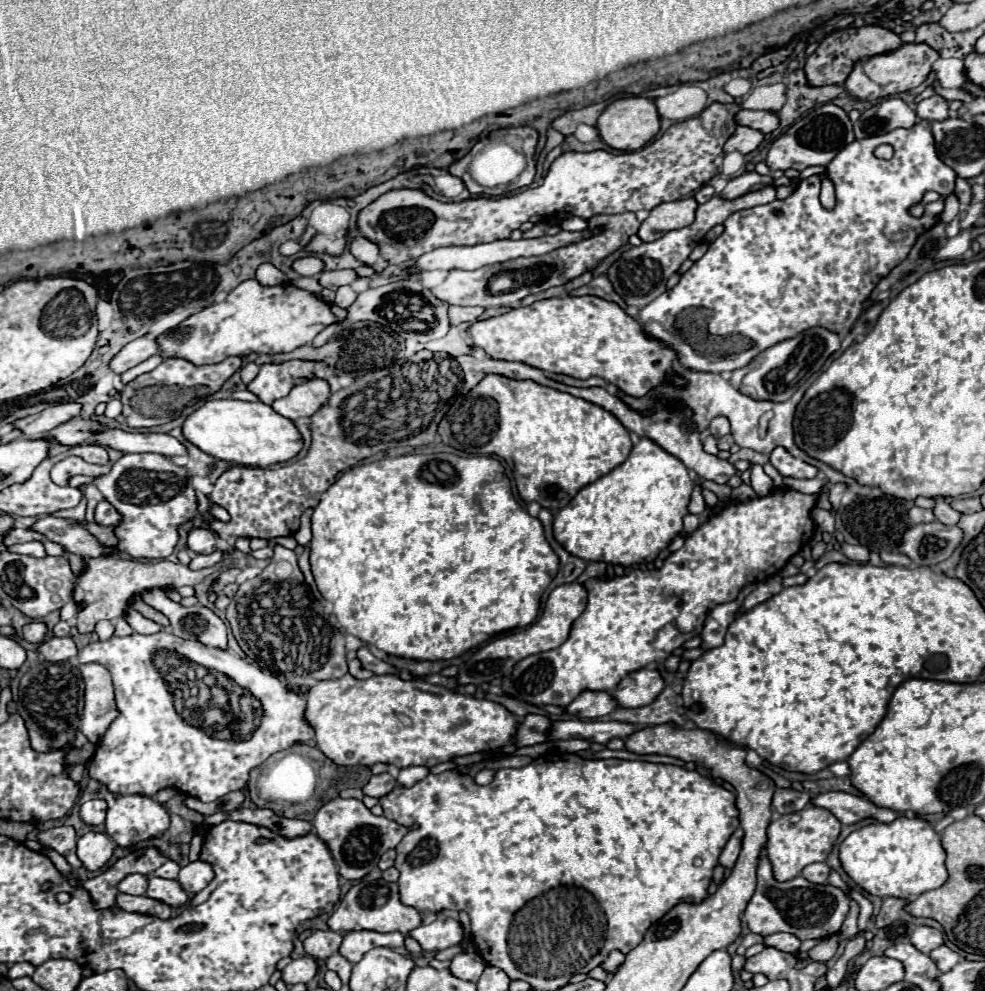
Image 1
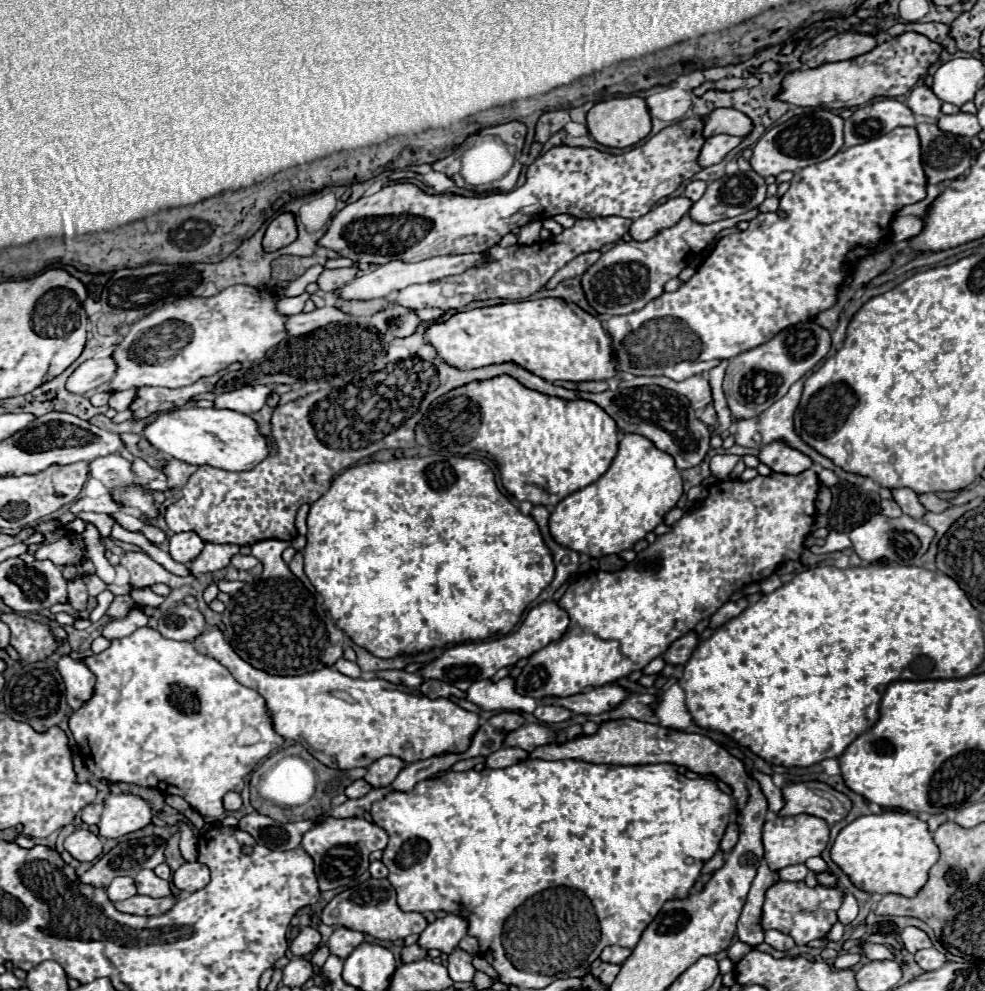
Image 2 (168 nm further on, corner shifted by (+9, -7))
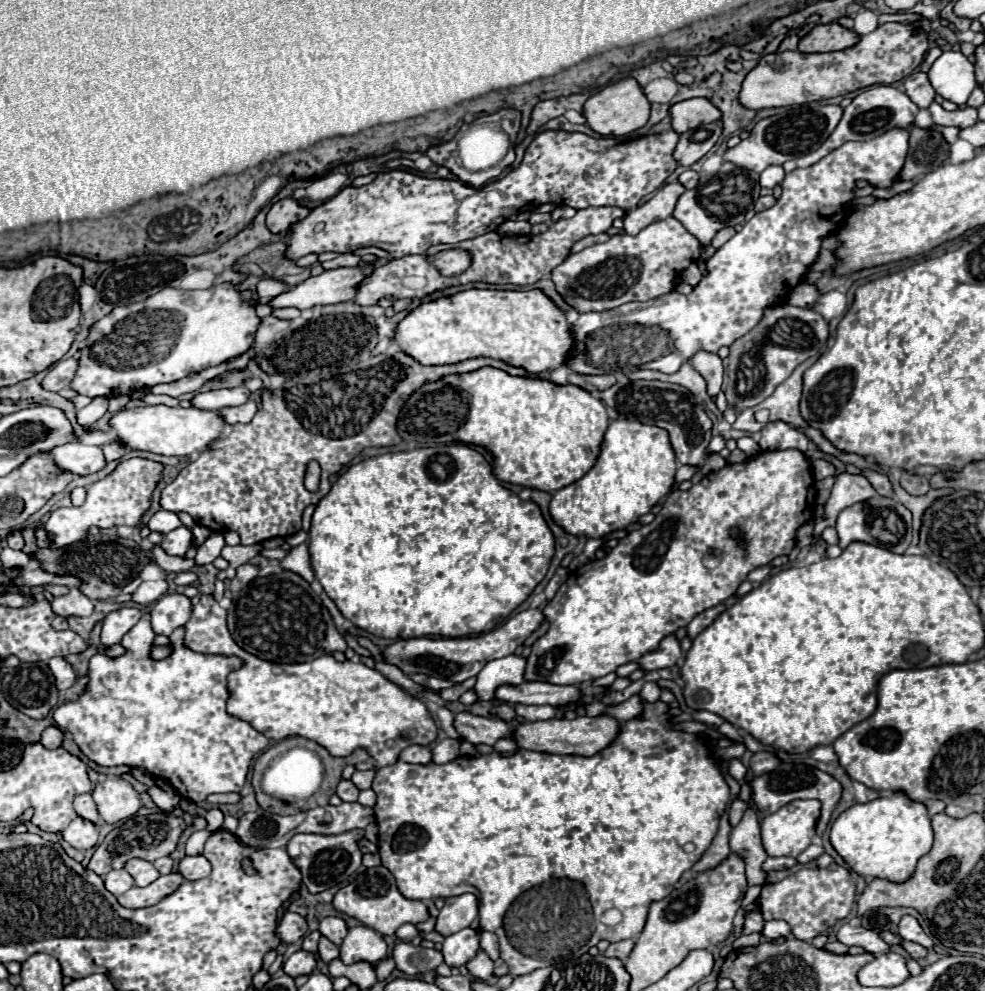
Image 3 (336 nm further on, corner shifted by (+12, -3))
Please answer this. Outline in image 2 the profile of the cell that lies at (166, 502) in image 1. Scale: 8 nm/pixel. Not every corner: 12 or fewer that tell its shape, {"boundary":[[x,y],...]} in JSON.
{"boundary":[[119,454],[89,462],[89,474],[115,500],[157,516],[147,490],[133,484],[129,460]]}

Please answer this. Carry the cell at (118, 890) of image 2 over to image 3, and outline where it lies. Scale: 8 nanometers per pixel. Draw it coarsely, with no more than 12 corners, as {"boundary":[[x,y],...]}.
{"boundary":[[122,868],[104,876],[106,890],[114,896],[134,886],[134,878]]}

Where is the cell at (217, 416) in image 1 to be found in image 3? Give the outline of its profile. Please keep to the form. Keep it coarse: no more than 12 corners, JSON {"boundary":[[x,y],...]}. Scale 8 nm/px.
{"boundary":[[138,406],[110,420],[132,450],[184,456],[212,450],[218,412]]}

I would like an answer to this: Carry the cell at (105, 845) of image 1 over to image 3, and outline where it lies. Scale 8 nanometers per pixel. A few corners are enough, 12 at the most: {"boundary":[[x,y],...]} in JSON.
{"boundary":[[74,818],[62,838],[88,850],[98,842],[98,830],[84,818]]}

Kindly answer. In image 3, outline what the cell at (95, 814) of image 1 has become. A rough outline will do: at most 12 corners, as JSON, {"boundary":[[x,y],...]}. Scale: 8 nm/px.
{"boundary":[[90,794],[74,800],[78,816],[90,822],[102,822]]}

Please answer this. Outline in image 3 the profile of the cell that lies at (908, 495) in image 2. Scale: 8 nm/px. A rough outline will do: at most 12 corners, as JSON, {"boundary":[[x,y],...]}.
{"boundary":[[864,470],[868,482],[880,496],[894,496],[894,486],[886,474]]}

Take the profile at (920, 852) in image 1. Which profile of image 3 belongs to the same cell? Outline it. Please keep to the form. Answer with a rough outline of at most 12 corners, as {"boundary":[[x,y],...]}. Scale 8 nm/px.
{"boundary":[[902,792],[854,804],[830,842],[856,874],[906,882],[932,848]]}

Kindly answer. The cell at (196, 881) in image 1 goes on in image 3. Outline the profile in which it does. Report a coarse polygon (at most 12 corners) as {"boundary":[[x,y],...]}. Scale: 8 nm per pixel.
{"boundary":[[184,856],[178,872],[184,880],[200,880],[210,874],[204,856]]}

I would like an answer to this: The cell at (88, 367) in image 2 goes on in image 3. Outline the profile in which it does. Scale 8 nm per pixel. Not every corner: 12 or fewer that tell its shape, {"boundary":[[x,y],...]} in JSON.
{"boundary":[[76,358],[60,360],[46,372],[42,386],[60,392],[70,386]]}

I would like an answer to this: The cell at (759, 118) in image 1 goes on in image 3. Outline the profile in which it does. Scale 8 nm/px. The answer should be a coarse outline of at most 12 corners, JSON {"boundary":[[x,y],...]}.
{"boundary":[[708,98],[670,106],[672,128],[680,134],[722,120]]}

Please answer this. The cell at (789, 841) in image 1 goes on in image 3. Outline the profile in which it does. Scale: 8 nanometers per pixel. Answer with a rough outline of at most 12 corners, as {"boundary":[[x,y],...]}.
{"boundary":[[796,800],[768,814],[768,856],[804,852],[816,836],[818,800]]}

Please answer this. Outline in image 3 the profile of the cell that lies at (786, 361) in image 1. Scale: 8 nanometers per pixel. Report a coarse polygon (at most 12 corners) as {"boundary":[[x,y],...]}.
{"boundary":[[768,308],[730,346],[722,392],[742,412],[824,348],[828,322]]}

